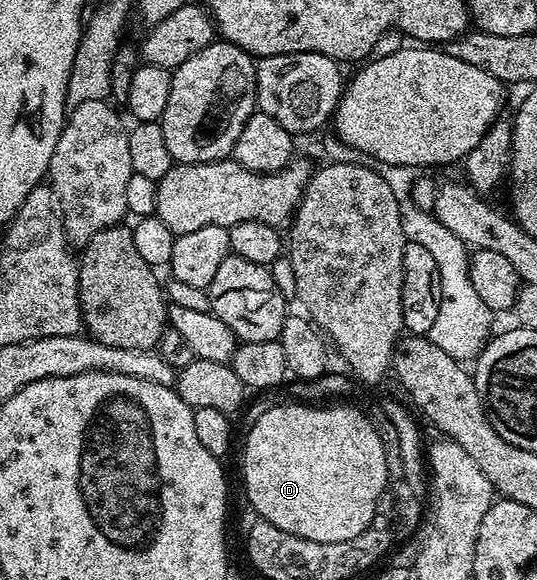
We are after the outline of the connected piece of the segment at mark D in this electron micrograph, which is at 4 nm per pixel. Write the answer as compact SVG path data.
M293 403L294 405L276 405L256 417L256 422L248 429L248 438L244 441L244 493L252 504L255 516L262 521L274 523L282 531L290 535L298 535L302 539L314 539L318 543L342 543L342 539L354 539L354 535L362 535L373 524L376 517L376 500L390 485L390 474L386 463L386 451L382 447L382 439L378 435L373 418L367 417L360 409L352 405L336 405L340 403Z

